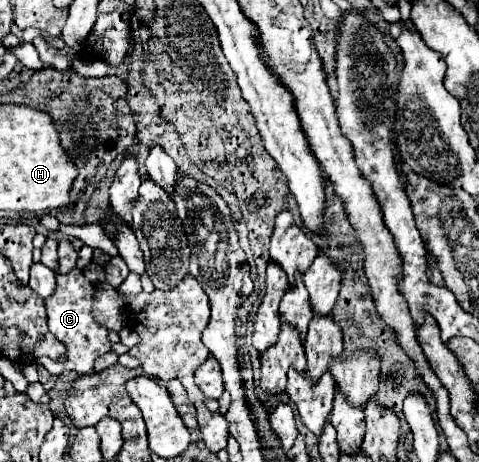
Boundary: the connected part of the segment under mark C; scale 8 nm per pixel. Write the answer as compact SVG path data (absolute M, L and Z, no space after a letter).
M71 269L69 273L57 273L57 289L51 297L45 299L47 309L48 329L59 341L65 345L65 355L53 360L49 357L41 357L37 364L49 369L49 373L59 375L63 371L77 371L79 375L87 375L93 371L93 363L97 357L105 355L111 351L111 341L107 337L107 329L99 325L93 319L93 295L95 295L95 285L85 279L81 269Z

